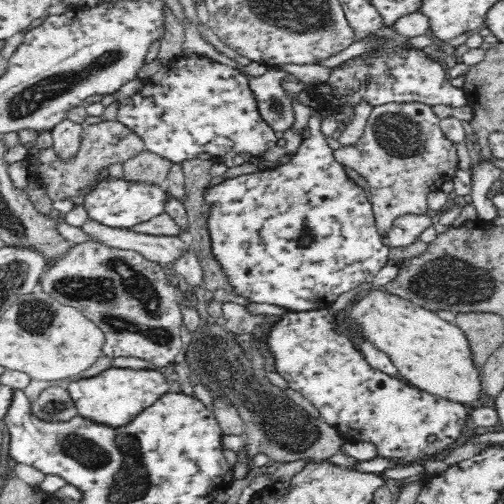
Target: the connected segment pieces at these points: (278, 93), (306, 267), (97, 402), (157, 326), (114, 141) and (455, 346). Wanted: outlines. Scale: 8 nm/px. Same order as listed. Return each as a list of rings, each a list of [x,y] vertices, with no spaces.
[[[267,68],[266,72],[261,76],[252,76],[248,74],[243,69],[239,70],[240,73],[244,74],[249,80],[251,89],[254,91],[256,98],[258,99],[258,108],[261,112],[262,118],[276,131],[276,132],[286,132],[293,128],[294,122],[296,122],[296,114],[294,113],[294,106],[288,93],[284,91],[281,85],[281,79],[287,78],[286,73],[280,73],[280,71],[271,70]]]
[[[314,108],[307,123],[308,138],[303,139],[298,152],[287,163],[256,173],[242,174],[237,178],[228,178],[216,186],[208,186],[203,189],[203,201],[211,209],[209,224],[214,255],[226,271],[232,286],[235,286],[236,290],[241,292],[242,296],[249,298],[251,302],[281,304],[292,311],[300,312],[318,308],[326,309],[340,294],[344,294],[364,282],[372,282],[374,275],[388,262],[389,249],[382,243],[382,239],[376,231],[374,214],[367,193],[348,177],[343,169],[343,164],[335,158],[334,149],[328,145],[328,138],[320,129],[322,120],[322,115]]]
[[[112,367],[96,378],[71,380],[65,388],[74,401],[78,416],[82,419],[121,429],[128,426],[147,408],[155,405],[166,393],[170,393],[168,383],[159,370]]]
[[[99,242],[78,243],[76,250],[68,254],[68,260],[58,261],[48,272],[43,272],[43,290],[54,295],[56,300],[82,310],[106,335],[104,354],[112,358],[130,356],[153,362],[155,366],[165,367],[177,362],[181,347],[180,326],[183,322],[181,301],[183,287],[168,284],[165,266],[150,261],[134,250],[122,250]]]
[[[118,119],[101,121],[98,124],[83,126],[81,134],[81,145],[75,161],[71,163],[60,163],[60,159],[54,155],[52,149],[45,150],[33,161],[27,162],[27,168],[32,176],[41,176],[42,185],[47,189],[47,194],[52,201],[65,199],[79,195],[81,189],[90,190],[92,183],[96,182],[98,175],[107,171],[107,167],[113,163],[123,163],[134,154],[145,149],[145,142],[128,126],[122,124]]]
[[[370,290],[359,296],[351,309],[351,317],[356,321],[358,328],[360,327],[363,336],[388,354],[390,360],[398,367],[401,378],[408,383],[436,397],[459,402],[466,406],[468,404],[481,406],[490,403],[484,392],[481,365],[474,360],[474,353],[466,333],[456,324],[439,318],[435,311],[422,308],[391,293]]]

